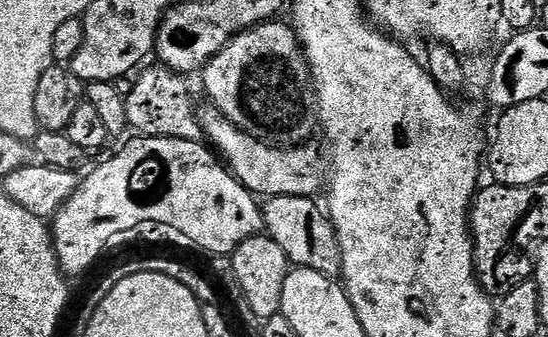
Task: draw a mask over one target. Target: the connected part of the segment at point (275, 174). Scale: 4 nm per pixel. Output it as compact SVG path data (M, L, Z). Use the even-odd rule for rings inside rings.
M212 105L202 106L197 119L201 123L202 136L211 144L212 150L224 159L228 170L255 197L264 197L266 200L277 197L314 198L319 196L320 191L322 194L326 190L327 159L313 145L279 147L264 143L227 121L227 117L223 117L223 113Z

